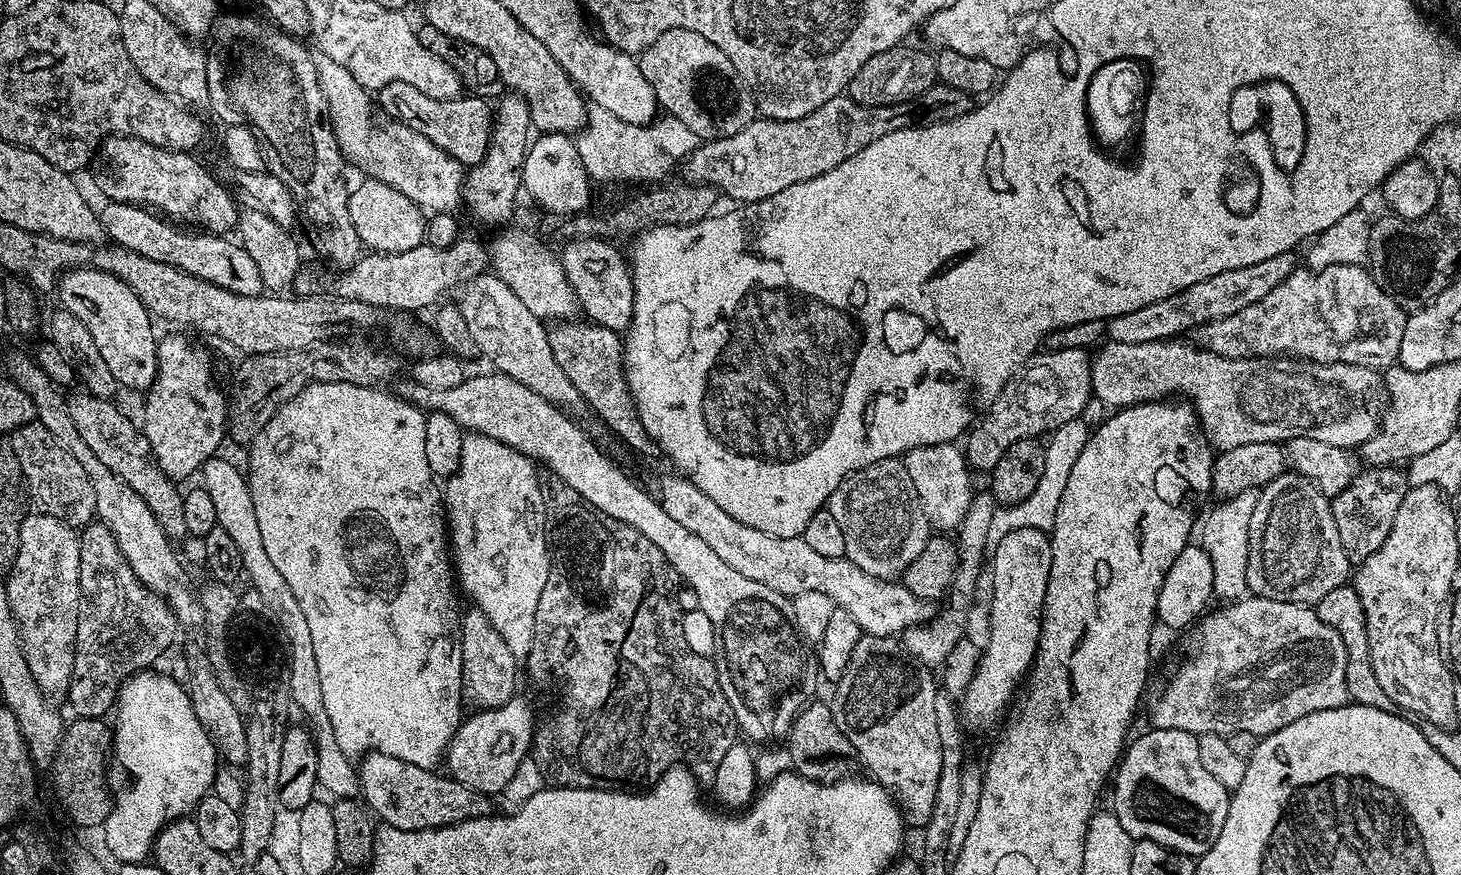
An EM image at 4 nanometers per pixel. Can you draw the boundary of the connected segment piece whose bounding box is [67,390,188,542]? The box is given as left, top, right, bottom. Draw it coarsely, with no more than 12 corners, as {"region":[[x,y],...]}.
{"region":[[79,390],[68,413],[98,462],[146,502],[169,540],[184,501],[141,429],[111,399]]}

